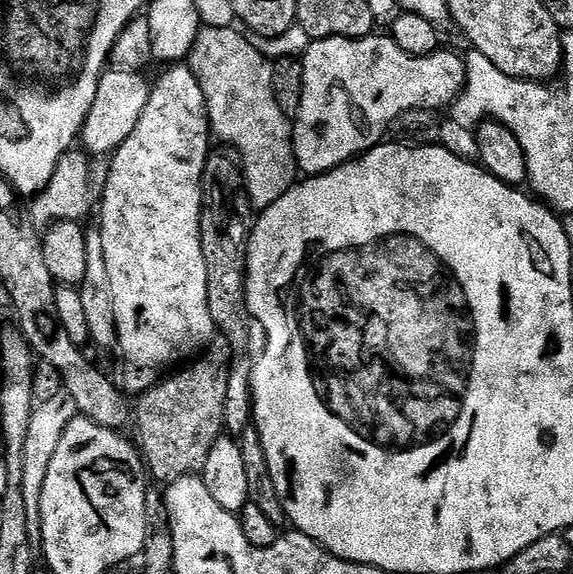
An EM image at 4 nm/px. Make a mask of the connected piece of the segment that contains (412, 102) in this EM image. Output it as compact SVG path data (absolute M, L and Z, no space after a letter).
M370 34L359 39L347 39L345 36L334 36L331 39L315 40L310 43L306 51L303 53L301 60L303 66L303 98L299 102L299 110L295 119L292 121L293 126L293 156L297 160L298 169L302 173L309 176L320 176L322 172L329 172L333 168L337 168L340 164L346 164L367 152L371 148L376 148L378 144L386 139L389 131L389 123L395 118L399 118L399 114L403 114L403 110L415 110L416 108L427 108L430 110L438 110L450 105L456 99L461 87L465 85L465 61L459 55L440 49L432 52L429 56L412 56L405 51L400 50L398 44L387 34Z

